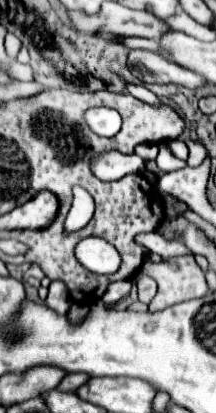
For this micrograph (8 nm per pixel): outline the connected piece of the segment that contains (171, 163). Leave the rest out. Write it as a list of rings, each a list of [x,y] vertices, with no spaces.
[[[158,143],[158,149],[160,151],[158,151],[158,157],[156,157],[156,163],[158,163],[158,167],[162,171],[176,171],[176,169],[186,167],[186,161],[180,161],[178,157],[174,157],[172,151],[170,151],[170,147],[166,143]]]

